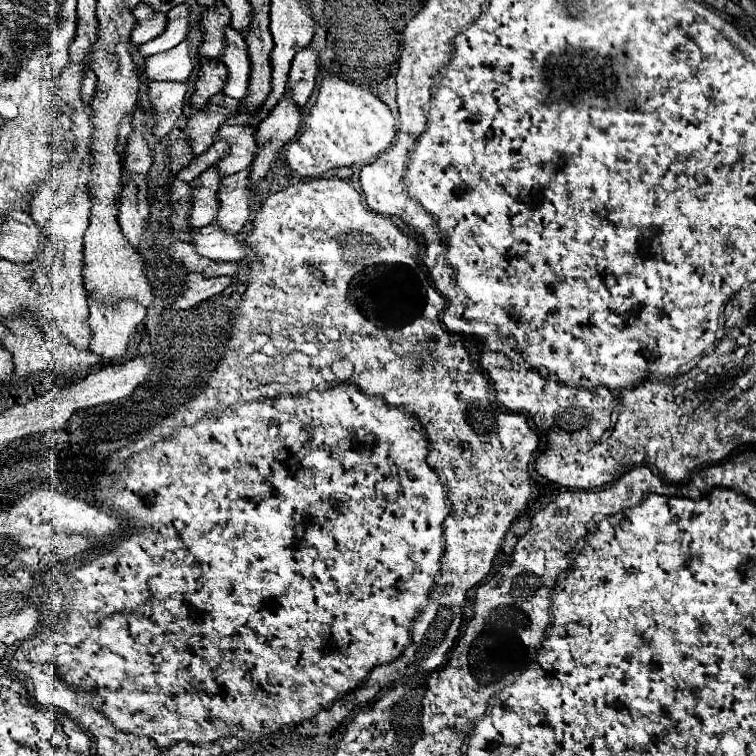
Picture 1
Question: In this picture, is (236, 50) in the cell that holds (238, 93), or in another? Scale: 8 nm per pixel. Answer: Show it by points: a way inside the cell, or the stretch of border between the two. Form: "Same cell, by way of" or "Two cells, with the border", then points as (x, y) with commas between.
Same cell, by way of (241, 72)

